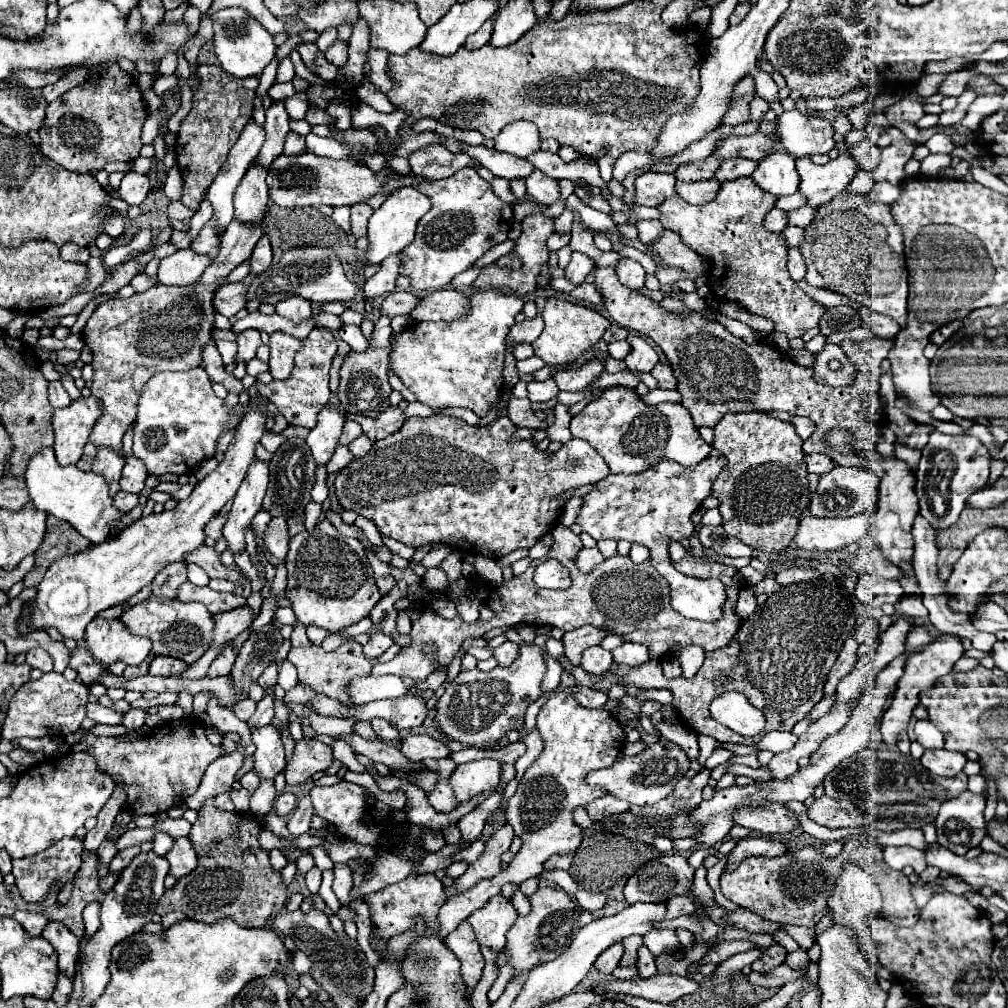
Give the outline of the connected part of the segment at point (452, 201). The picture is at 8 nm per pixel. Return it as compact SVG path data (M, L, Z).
M472 168L458 170L444 180L424 182L418 190L424 190L424 194L432 198L432 208L420 218L412 244L404 248L400 272L412 278L414 290L432 292L448 286L454 276L472 268L478 258L508 238L514 206L500 200L492 192L492 186Z

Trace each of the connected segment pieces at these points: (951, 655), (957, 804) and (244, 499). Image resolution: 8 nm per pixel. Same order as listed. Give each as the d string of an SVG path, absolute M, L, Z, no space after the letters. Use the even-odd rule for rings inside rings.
M944 634L940 638L936 638L936 642L932 642L932 646L926 646L924 650L912 654L912 658L908 658L906 666L904 666L904 676L898 680L898 690L894 692L892 696L892 702L888 706L888 710L884 712L882 716L882 740L884 744L888 746L894 746L898 744L898 734L906 732L908 724L910 724L910 718L912 718L912 710L914 706L920 702L920 692L930 688L932 682L936 682L940 676L952 672L954 664L958 662L958 658L964 654L964 648L962 648L962 642L958 636L952 636L952 634Z
M962 792L958 798L946 800L936 816L938 844L954 854L966 854L986 836L984 822L986 798L974 792Z
M256 460L234 496L232 510L224 524L224 538L228 542L228 550L238 556L246 550L246 528L250 528L252 518L262 510L262 500L268 486L268 464Z

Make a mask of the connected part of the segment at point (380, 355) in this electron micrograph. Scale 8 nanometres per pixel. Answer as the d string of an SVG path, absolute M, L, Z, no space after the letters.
M380 316L380 320L374 326L372 338L368 340L368 350L364 350L364 352L350 350L348 352L348 358L344 360L342 370L340 370L340 386L338 386L338 398L346 412L376 416L390 406L388 396L390 396L392 388L388 382L388 364L386 364L388 350L390 350L390 336L392 336L390 318Z

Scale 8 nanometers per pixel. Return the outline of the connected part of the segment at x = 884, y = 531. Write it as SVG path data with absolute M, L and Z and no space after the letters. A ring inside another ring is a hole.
M860 450L858 456L866 456L868 460L864 462L864 466L880 478L880 500L878 500L878 508L876 508L876 524L874 526L876 526L876 540L880 544L882 554L896 566L900 564L900 560L912 560L914 558L914 542L912 542L910 526L918 512L918 498L914 492L916 478L914 478L912 468L906 466L898 458L882 458L875 450L872 452Z

